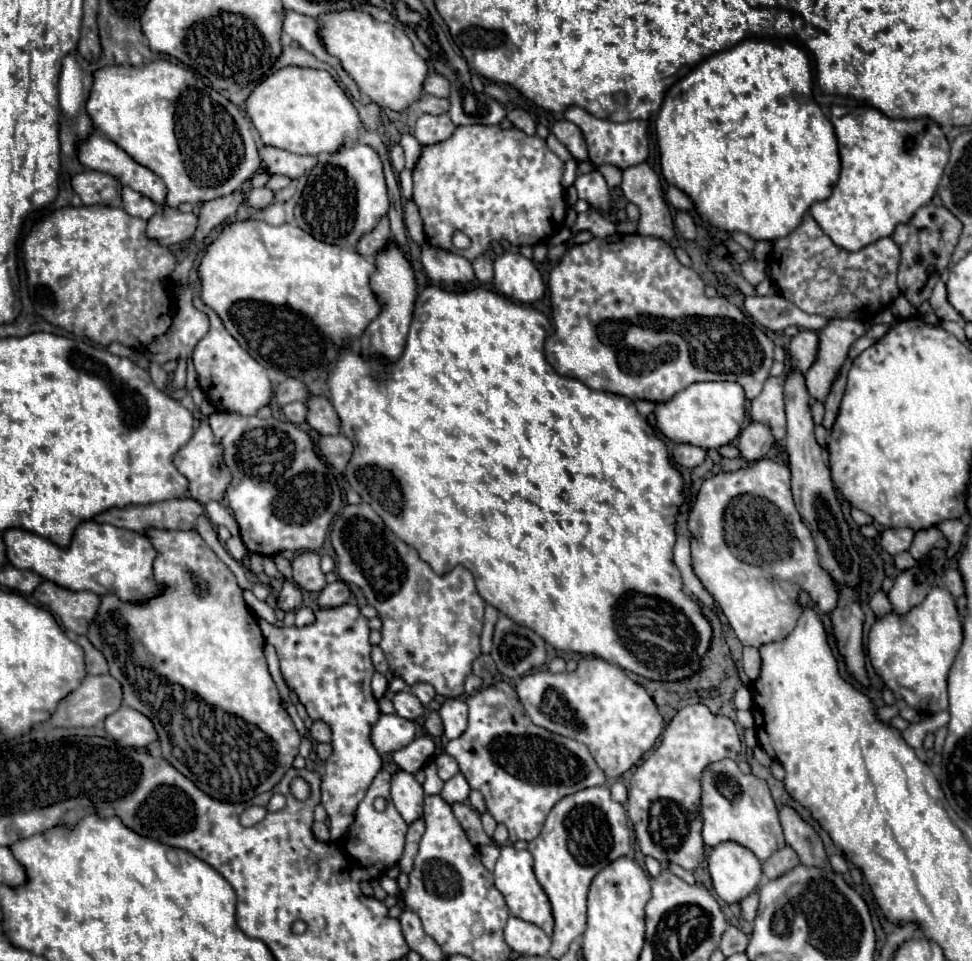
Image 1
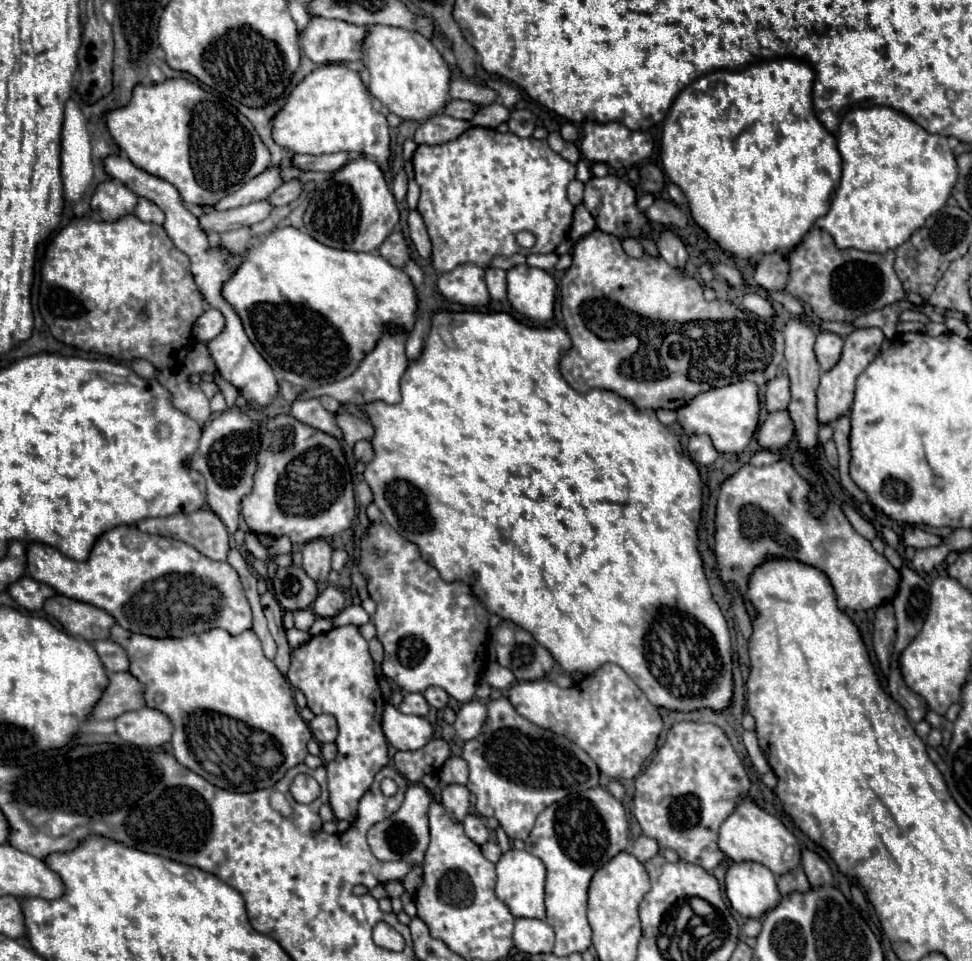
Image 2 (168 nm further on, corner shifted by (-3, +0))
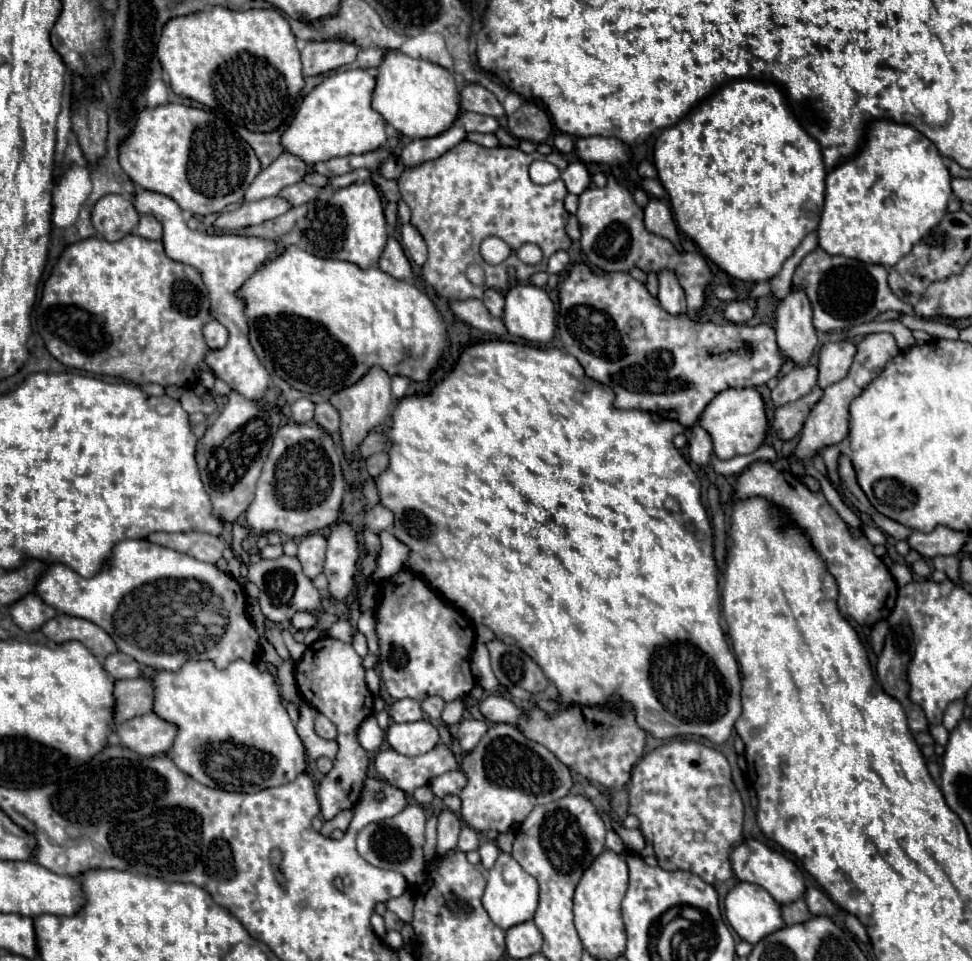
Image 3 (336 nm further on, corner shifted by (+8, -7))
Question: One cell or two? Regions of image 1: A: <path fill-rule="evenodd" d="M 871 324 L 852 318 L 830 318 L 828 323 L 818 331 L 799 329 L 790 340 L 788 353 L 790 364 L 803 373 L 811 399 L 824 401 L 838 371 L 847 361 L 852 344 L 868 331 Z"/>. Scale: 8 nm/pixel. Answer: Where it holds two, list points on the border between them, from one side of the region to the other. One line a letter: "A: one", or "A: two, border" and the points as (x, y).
A: two, border (817, 331), (818, 346), (815, 358), (805, 374)

